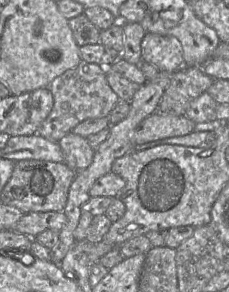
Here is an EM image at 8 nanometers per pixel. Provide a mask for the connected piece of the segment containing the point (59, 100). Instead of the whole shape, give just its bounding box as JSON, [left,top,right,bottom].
[35,60,119,142]

